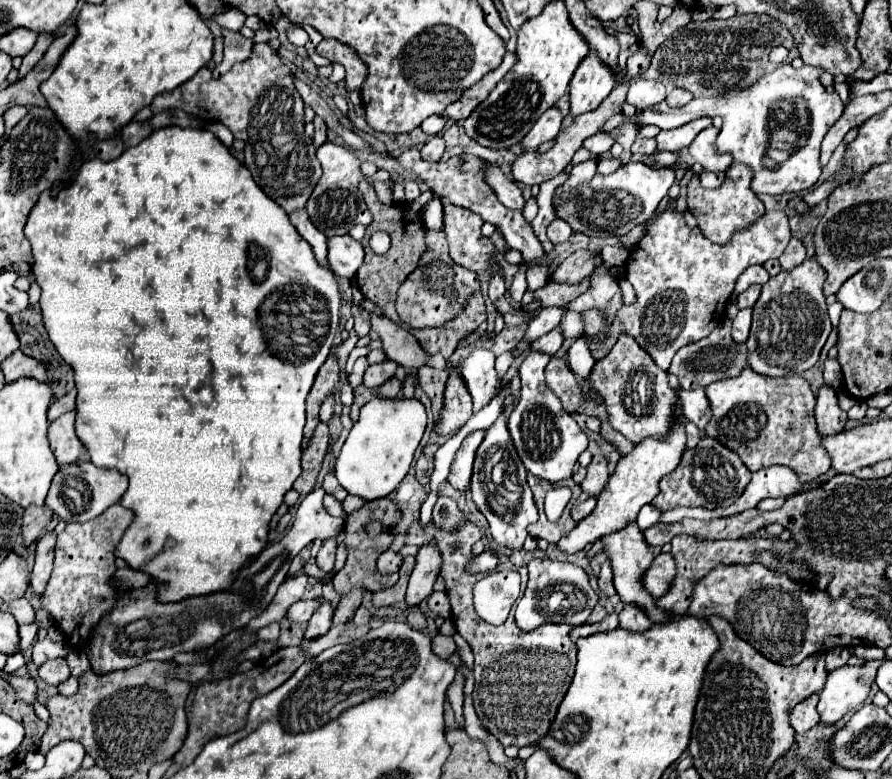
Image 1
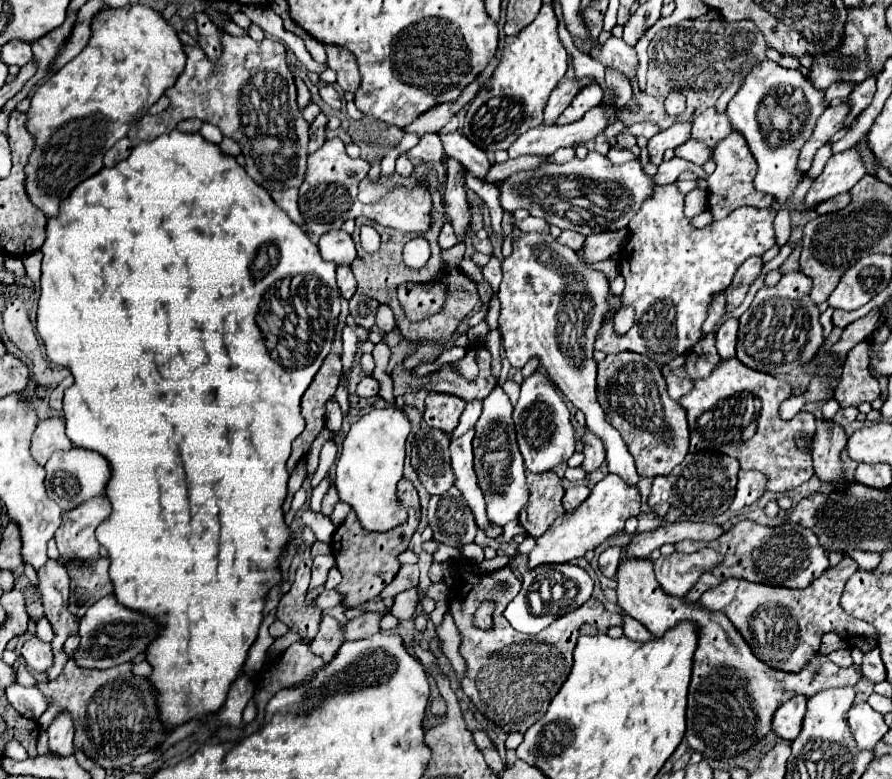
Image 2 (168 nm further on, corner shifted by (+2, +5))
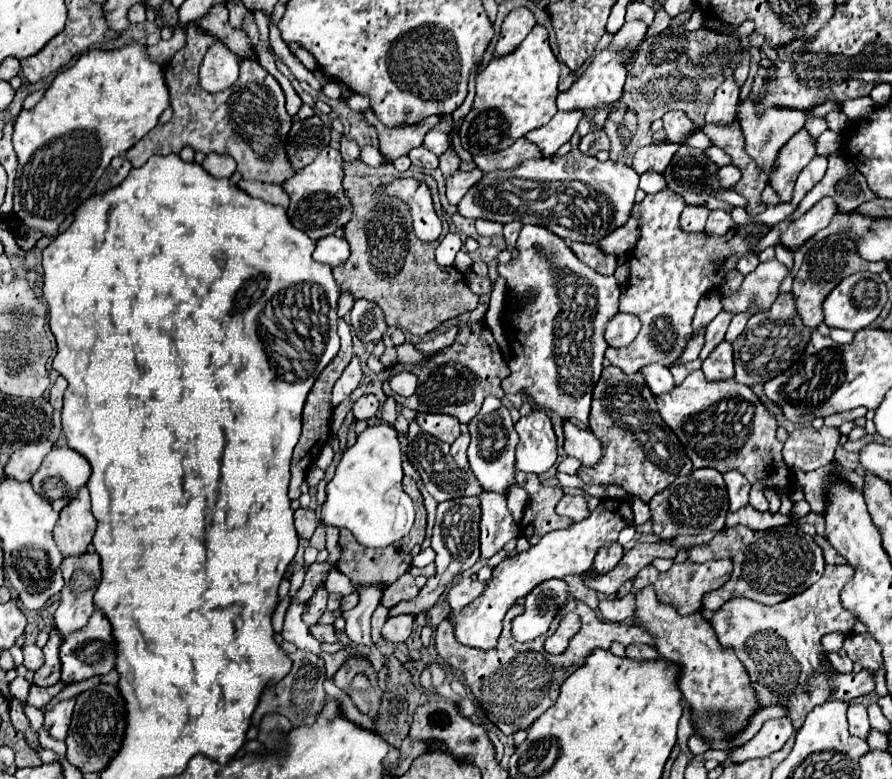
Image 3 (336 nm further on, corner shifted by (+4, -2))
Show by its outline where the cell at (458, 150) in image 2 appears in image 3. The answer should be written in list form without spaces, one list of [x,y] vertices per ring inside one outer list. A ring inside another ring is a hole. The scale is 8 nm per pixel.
[[[429,130],[425,140],[423,140],[423,146],[427,146],[433,154],[441,156],[441,154],[445,154],[449,150],[449,136],[445,132],[441,132],[441,130]]]

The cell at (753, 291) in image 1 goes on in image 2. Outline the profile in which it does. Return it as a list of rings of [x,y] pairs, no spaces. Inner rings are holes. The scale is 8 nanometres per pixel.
[[[739,285],[739,287],[727,287],[725,289],[725,295],[727,295],[727,311],[733,311],[733,309],[737,309],[739,305],[741,305],[741,301],[745,299],[745,295],[747,295],[747,291],[749,291],[749,285]]]

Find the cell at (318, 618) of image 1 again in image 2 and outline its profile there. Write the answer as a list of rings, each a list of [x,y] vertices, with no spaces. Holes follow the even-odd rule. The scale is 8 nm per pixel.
[[[323,615],[319,633],[311,641],[311,645],[309,645],[311,651],[315,651],[323,659],[325,665],[335,657],[335,653],[339,651],[339,647],[345,643],[345,635],[343,635],[341,627],[343,625],[337,619],[333,619],[329,615]]]

